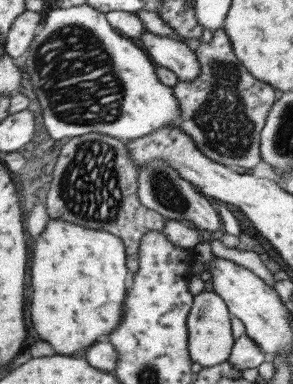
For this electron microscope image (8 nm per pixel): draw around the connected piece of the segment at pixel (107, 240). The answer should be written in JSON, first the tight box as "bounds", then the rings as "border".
{"bounds":[29,219,125,353],"border":[[[61,219],[49,221],[44,232],[31,241],[33,256],[29,267],[29,323],[31,329],[51,345],[55,353],[83,353],[97,339],[105,338],[122,320],[124,309],[125,263],[124,245],[121,240],[106,231],[87,229]]]}

